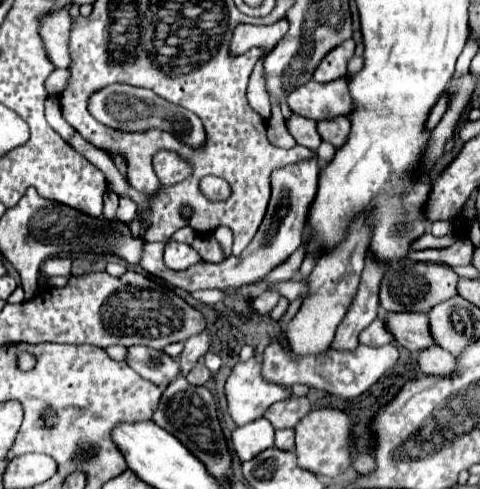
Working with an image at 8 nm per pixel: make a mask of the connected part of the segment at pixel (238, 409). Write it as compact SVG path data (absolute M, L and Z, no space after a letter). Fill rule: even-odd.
M258 357L240 361L226 381L228 409L236 425L246 425L262 417L276 401L292 397L288 387L268 383L262 377L262 363Z

